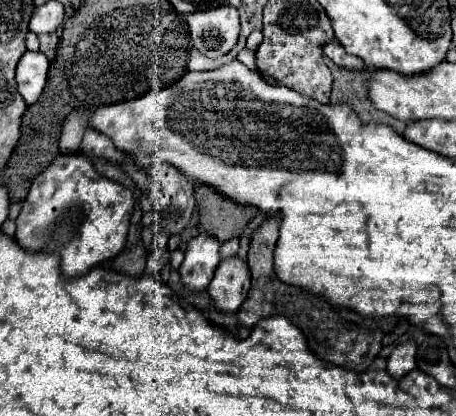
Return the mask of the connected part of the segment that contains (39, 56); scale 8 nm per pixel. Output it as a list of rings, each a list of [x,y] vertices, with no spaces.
[[[25,52],[17,64],[17,90],[27,104],[37,102],[49,72],[49,60],[43,52]]]

